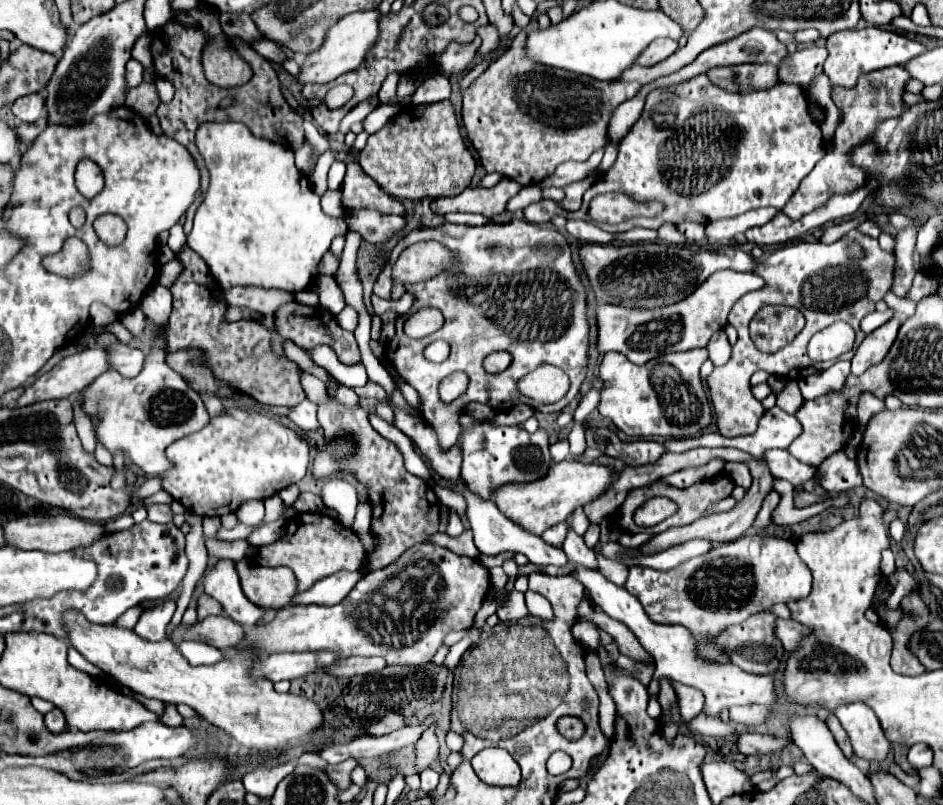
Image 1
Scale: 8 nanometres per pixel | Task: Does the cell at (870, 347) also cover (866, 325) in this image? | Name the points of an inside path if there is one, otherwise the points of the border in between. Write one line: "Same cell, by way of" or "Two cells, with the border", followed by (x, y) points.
Two cells, with the border (866, 334), (871, 334), (871, 332), (883, 326), (886, 321), (890, 320), (892, 314)

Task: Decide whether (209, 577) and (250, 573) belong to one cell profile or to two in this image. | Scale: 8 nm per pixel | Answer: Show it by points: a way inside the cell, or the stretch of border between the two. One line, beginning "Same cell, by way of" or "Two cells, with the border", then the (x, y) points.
Two cells, with the border (236, 563), (236, 569), (245, 596), (253, 604), (256, 604), (257, 606), (259, 606), (259, 608), (264, 609), (264, 611), (268, 613)

